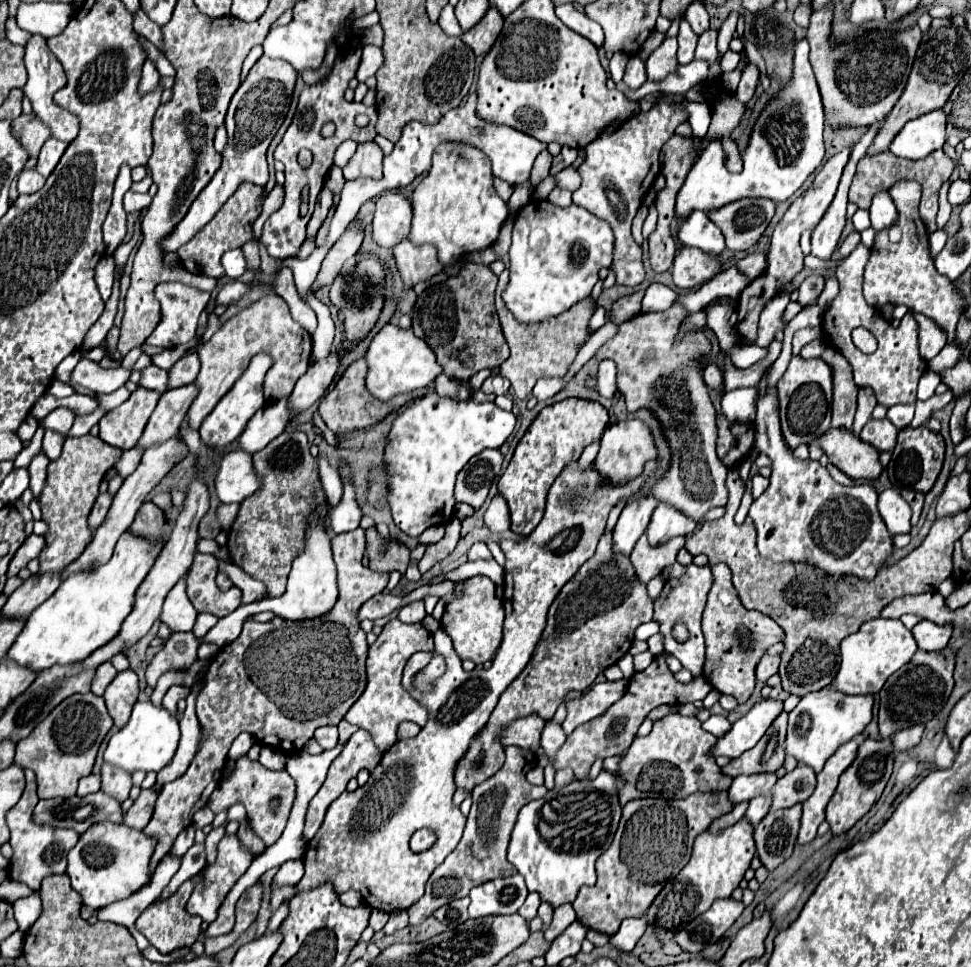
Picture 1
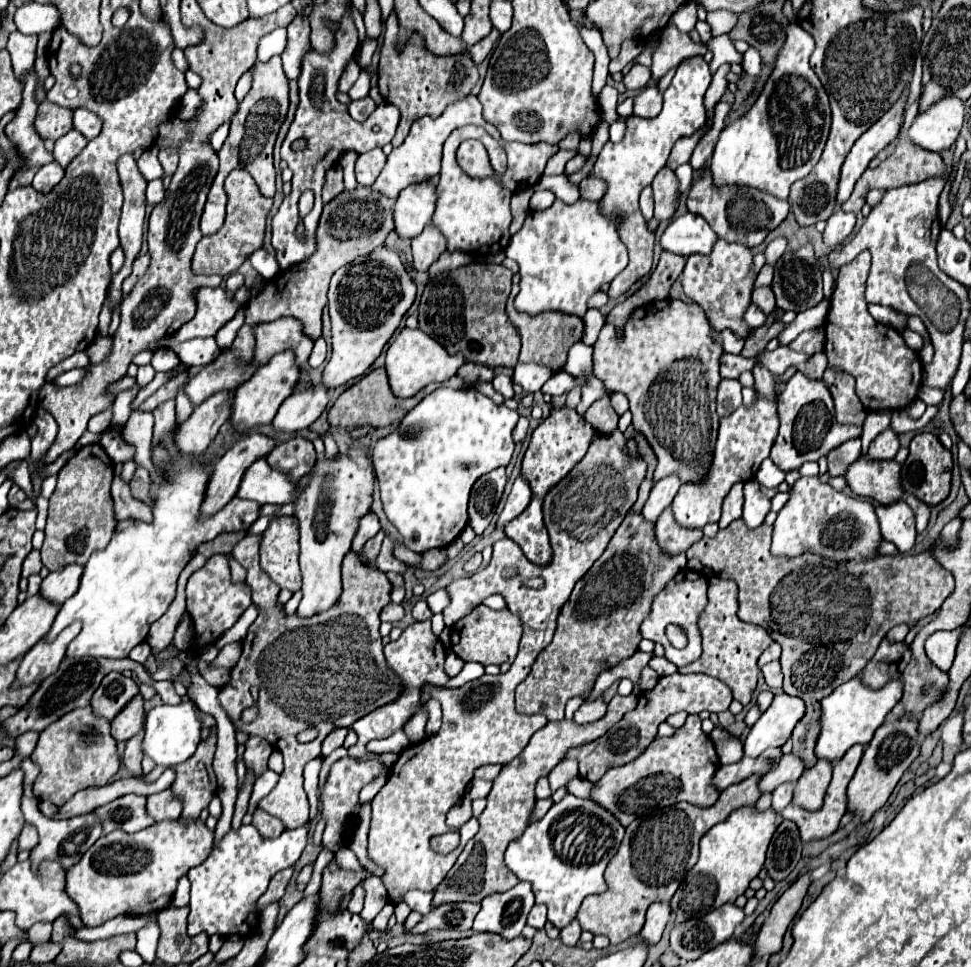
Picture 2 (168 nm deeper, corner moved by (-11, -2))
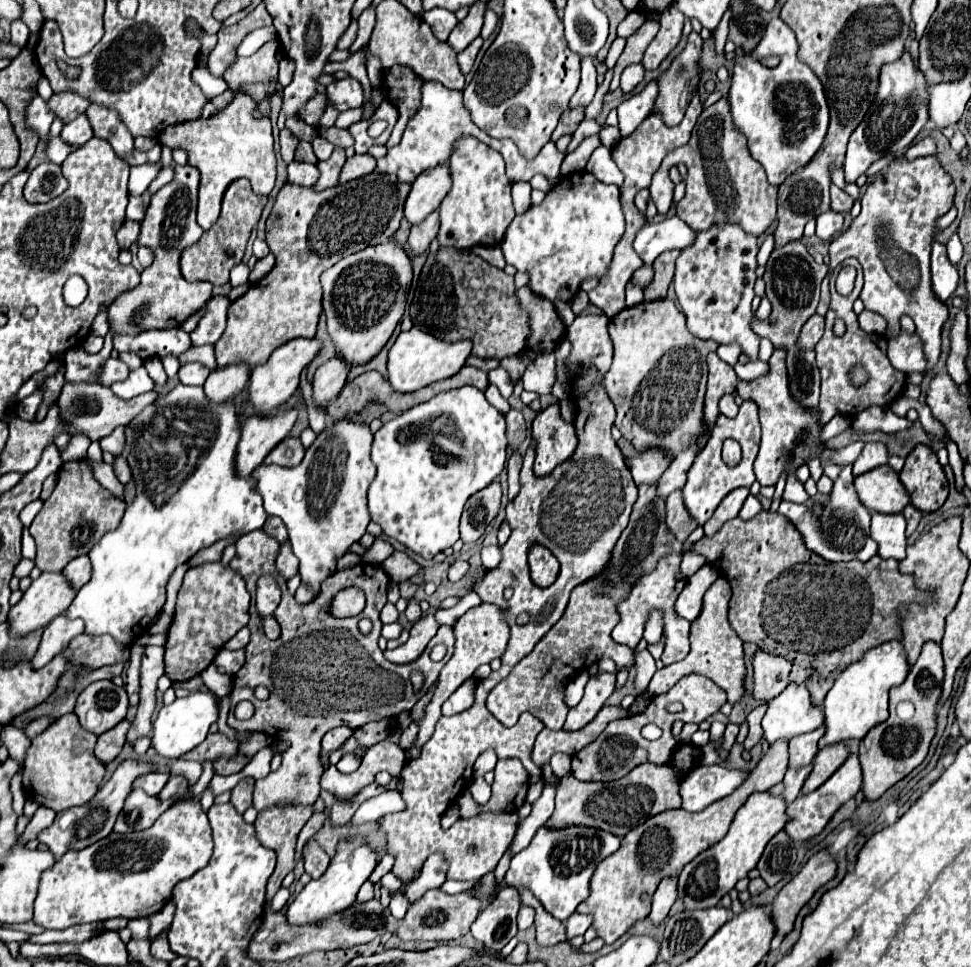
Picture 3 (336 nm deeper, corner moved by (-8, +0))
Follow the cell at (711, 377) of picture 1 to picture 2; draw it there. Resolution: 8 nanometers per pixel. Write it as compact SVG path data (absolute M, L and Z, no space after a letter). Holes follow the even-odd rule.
M722 379L718 389L718 415L730 415L742 405L742 385L734 379Z

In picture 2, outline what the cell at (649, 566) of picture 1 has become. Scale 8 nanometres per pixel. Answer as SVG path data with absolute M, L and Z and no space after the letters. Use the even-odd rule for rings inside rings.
M666 507L656 521L656 537L658 537L658 545L666 553L674 555L674 553L686 551L694 541L698 541L702 537L702 531L678 525L674 521L672 507Z

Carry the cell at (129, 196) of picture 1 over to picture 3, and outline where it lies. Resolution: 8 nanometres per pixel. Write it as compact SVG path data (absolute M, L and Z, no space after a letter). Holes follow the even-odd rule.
M163 167L163 169L159 171L157 179L149 185L149 189L147 189L147 191L153 195L153 193L157 193L163 185L167 185L171 179L173 179L173 167Z

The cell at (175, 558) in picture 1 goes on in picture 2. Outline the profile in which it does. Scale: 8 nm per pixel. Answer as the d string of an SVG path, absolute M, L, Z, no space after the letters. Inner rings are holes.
M256 431L248 433L236 445L232 445L214 465L202 503L202 513L212 515L214 511L220 511L236 495L246 469L254 461L266 457L274 445L276 443L270 437Z

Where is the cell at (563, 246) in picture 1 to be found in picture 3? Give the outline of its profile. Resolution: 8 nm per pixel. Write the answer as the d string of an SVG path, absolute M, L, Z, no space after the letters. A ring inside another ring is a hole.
M589 171L563 177L541 205L517 215L501 243L505 261L529 275L529 289L549 301L569 303L589 277L607 275L611 255L625 231L619 187L605 185Z

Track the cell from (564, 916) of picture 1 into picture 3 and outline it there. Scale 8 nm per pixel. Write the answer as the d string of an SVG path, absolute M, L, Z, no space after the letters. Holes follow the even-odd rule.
M573 913L567 921L565 921L565 929L567 929L567 939L573 939L577 935L583 935L587 929L591 927L591 915L581 915L581 913Z

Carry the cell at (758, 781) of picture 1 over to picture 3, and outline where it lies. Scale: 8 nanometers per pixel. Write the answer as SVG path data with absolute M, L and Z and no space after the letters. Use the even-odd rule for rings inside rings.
M817 727L811 733L797 735L789 741L789 767L805 767L811 765L813 757L817 755L817 741L823 737L825 727Z

